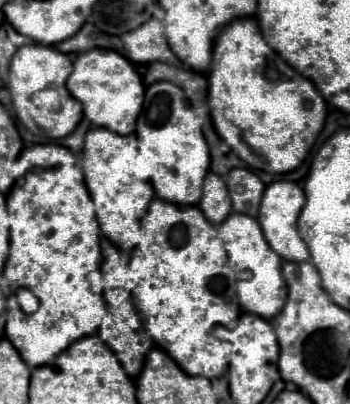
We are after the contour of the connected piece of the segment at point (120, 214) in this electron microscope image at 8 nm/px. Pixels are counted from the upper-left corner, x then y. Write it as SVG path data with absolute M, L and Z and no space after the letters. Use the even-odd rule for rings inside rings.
M93 127L88 131L86 137L90 137L89 142L85 144L83 148L83 172L85 172L85 190L89 188L89 198L93 198L93 210L97 210L95 214L95 220L97 220L97 226L99 226L99 250L101 250L101 284L103 284L103 300L105 300L105 294L107 294L107 286L111 288L131 288L127 282L129 282L129 252L125 250L133 250L133 246L137 244L138 237L140 236L139 230L141 230L140 222L141 218L145 218L147 210L149 210L149 202L153 198L157 198L154 192L151 182L149 182L149 174L147 174L147 162L139 150L139 140L135 138L135 134L121 135L114 133L106 128ZM105 242L111 242L121 248L121 258L119 262L113 262L111 268L103 268L105 264L105 256L103 256L103 244Z

